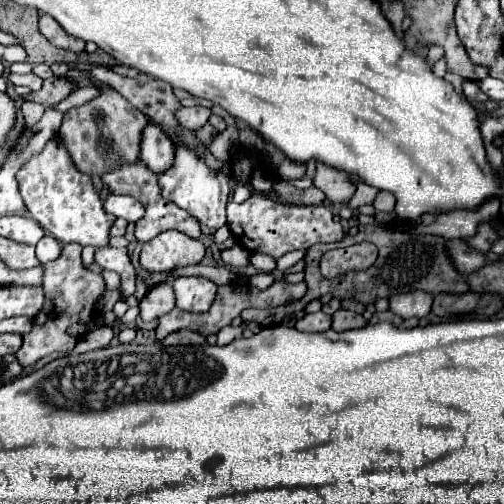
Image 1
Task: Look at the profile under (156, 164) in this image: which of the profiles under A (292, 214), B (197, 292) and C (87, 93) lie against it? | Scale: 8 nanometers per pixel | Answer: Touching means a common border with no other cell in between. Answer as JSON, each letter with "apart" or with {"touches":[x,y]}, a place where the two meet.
{"A":"apart","B":"apart","C":"apart"}

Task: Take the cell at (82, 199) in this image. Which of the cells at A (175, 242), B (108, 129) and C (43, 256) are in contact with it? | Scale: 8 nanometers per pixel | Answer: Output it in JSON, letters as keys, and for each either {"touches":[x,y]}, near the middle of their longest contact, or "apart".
{"A":"apart","B":{"touches":[70,157]},"C":{"touches":[53,236]}}

